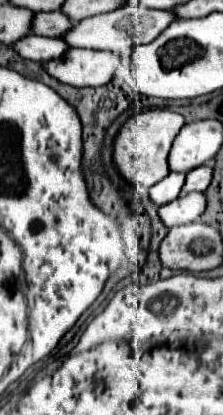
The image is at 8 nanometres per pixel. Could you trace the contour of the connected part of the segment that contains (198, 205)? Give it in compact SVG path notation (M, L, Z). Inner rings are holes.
M190 192L190 194L180 194L176 200L160 206L158 216L164 222L164 226L174 228L174 226L194 222L202 214L204 208L206 208L204 194L202 192Z

